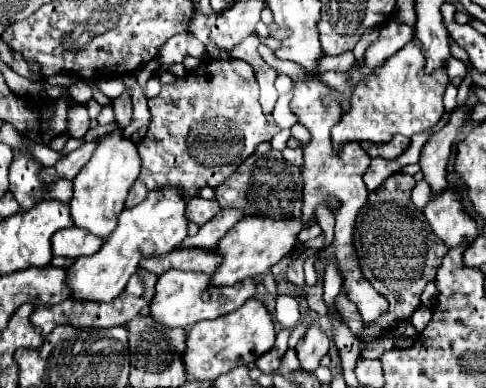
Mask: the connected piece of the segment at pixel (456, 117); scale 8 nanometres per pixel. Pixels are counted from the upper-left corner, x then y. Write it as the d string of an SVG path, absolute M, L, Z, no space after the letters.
M457 108L451 114L449 124L439 132L435 132L431 140L425 144L425 148L421 150L421 160L419 160L421 172L423 178L431 184L433 192L441 192L447 186L447 164L449 164L451 144L465 128L467 116L469 116L467 108Z

